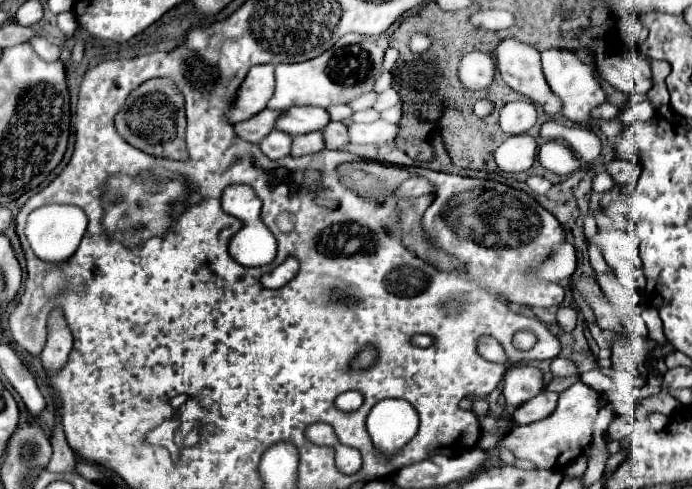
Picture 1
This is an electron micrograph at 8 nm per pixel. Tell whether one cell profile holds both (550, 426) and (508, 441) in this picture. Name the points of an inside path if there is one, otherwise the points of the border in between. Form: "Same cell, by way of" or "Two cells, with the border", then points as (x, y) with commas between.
Same cell, by way of (546, 441)

